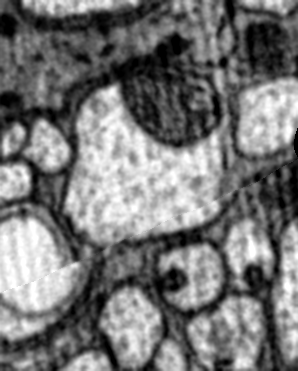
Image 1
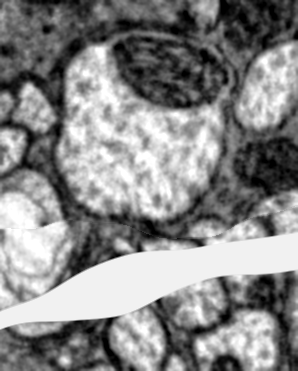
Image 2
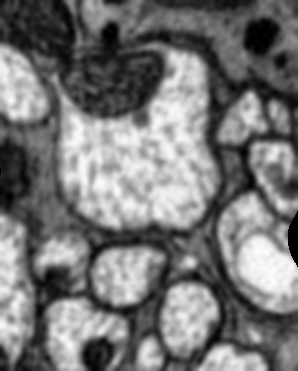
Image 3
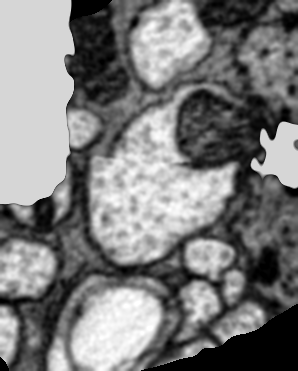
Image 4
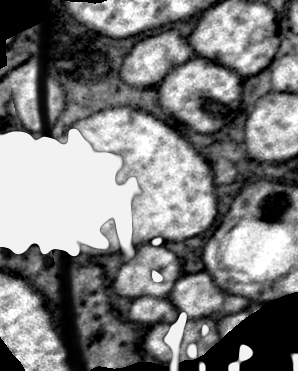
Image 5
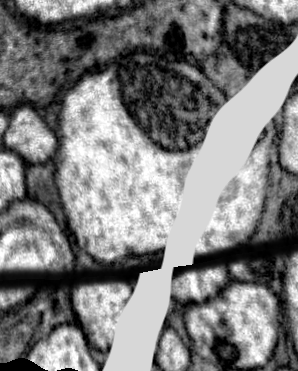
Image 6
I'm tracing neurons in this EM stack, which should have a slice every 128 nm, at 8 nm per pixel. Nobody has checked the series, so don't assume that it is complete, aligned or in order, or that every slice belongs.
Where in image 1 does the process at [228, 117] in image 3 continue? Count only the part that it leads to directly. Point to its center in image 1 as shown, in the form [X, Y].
[48, 151]

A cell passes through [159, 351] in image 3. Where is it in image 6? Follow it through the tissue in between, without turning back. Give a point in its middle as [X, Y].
[172, 355]

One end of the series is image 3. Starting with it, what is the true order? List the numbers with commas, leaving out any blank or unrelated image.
3, 2, 6, 1, 4, 5

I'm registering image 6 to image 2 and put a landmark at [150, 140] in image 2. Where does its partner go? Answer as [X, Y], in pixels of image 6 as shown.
[153, 179]

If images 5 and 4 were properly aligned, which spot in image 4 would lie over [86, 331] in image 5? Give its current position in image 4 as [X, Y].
[275, 258]

